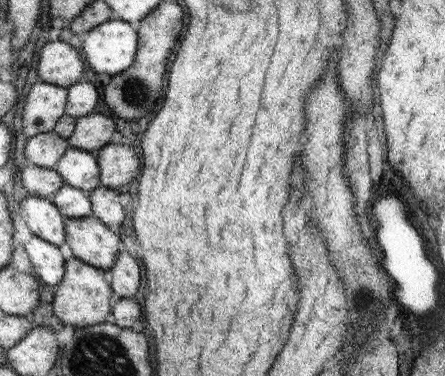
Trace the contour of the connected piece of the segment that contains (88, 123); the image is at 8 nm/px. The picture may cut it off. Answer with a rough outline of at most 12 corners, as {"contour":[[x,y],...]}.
{"contour":[[92,113],[76,118],[71,147],[96,154],[111,143],[111,117]]}

